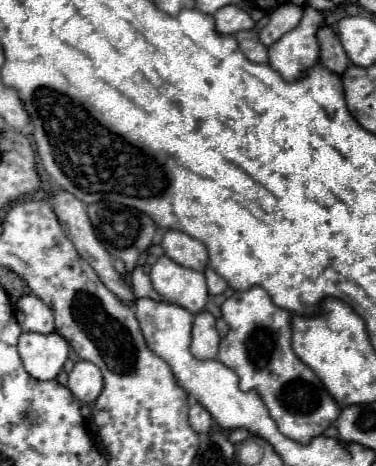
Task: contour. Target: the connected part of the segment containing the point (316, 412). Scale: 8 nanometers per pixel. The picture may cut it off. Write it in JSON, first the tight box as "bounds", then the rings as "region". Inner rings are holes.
{"bounds":[218,286,340,444],"region":[[[260,286],[234,292],[230,298],[226,298],[220,310],[222,318],[230,326],[230,332],[220,342],[218,360],[236,370],[242,390],[258,390],[270,410],[270,416],[276,420],[278,430],[284,436],[306,444],[310,438],[332,426],[340,416],[340,406],[326,392],[318,376],[292,352],[290,312],[278,308],[270,300],[268,292]]]}

